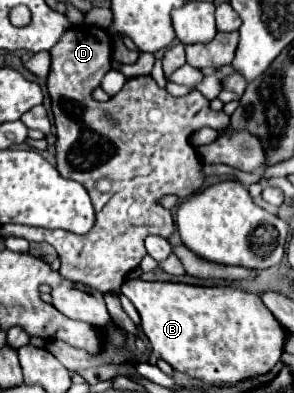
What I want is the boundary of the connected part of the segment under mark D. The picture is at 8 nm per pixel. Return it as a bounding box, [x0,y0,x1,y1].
[31,24,229,292]

